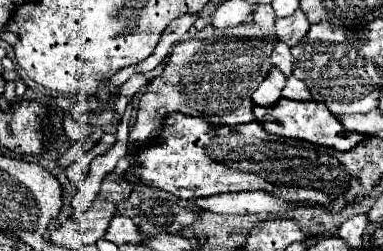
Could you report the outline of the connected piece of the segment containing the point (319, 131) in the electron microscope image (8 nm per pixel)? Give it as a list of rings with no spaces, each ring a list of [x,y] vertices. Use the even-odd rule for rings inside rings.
[[[282,97],[276,105],[270,105],[270,107],[254,105],[252,113],[254,113],[256,121],[264,127],[264,131],[270,135],[294,137],[294,139],[302,139],[302,141],[308,141],[314,145],[324,145],[324,147],[330,147],[336,151],[348,151],[348,149],[352,149],[352,145],[356,145],[364,139],[364,135],[356,133],[356,137],[354,137],[346,129],[340,129],[340,123],[326,109],[326,105],[320,105],[316,101],[294,101],[294,99]]]

